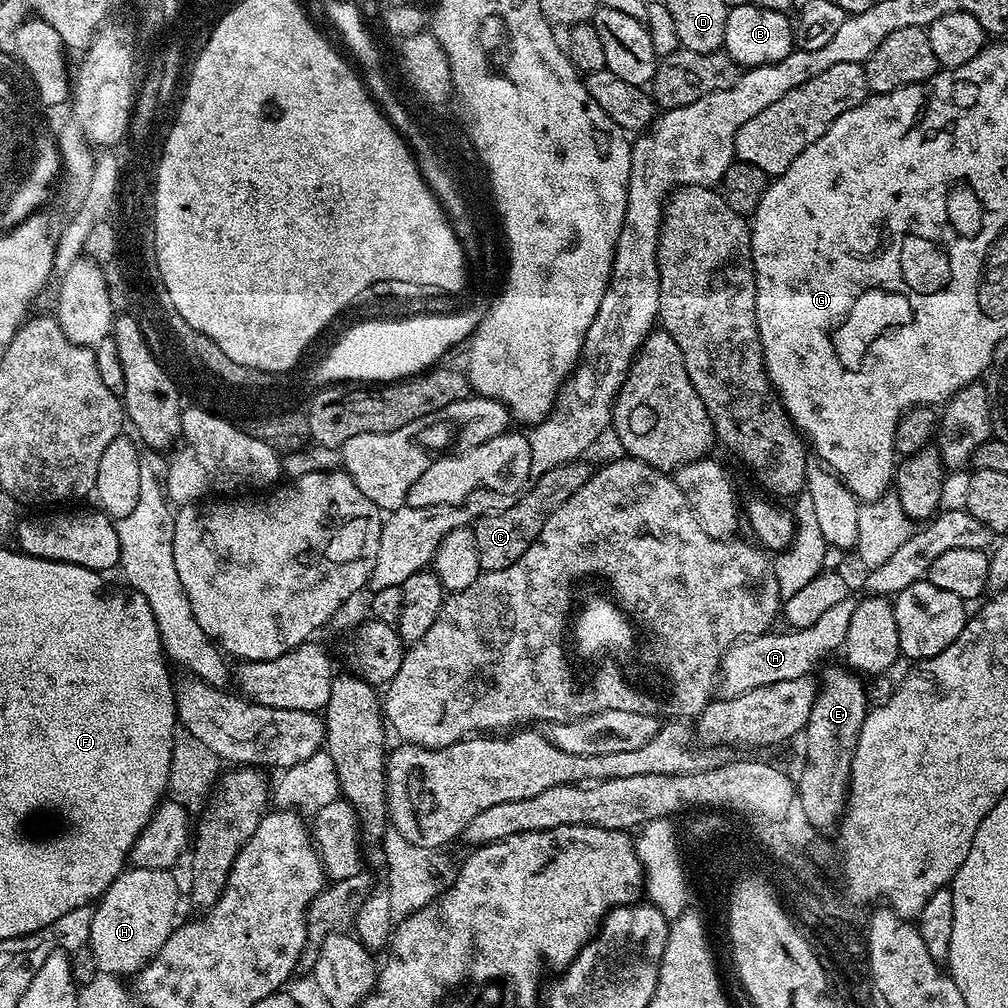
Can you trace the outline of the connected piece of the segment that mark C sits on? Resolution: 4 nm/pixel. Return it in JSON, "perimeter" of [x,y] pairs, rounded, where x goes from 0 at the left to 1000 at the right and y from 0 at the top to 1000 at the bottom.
{"perimeter":[[[576,454],[566,456],[561,460],[550,462],[546,466],[535,469],[527,477],[526,483],[519,490],[514,491],[501,504],[496,504],[493,508],[484,508],[476,517],[471,517],[468,529],[470,538],[474,538],[474,558],[477,567],[489,567],[490,565],[502,565],[502,562],[510,562],[522,546],[534,534],[538,522],[542,522],[542,514],[565,494],[587,472],[588,461],[582,460],[582,455]]]}

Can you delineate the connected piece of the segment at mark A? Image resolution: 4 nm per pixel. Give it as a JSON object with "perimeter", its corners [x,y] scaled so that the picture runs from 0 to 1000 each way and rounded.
{"perimeter":[[[840,593],[815,609],[812,617],[803,623],[770,627],[763,625],[755,631],[740,631],[737,635],[729,635],[718,646],[714,659],[726,659],[726,692],[732,688],[740,688],[740,685],[752,685],[752,681],[764,681],[768,677],[784,677],[784,673],[796,673],[803,670],[806,662],[820,647],[836,644],[839,625],[843,621],[843,613],[847,609],[850,596]]]}

